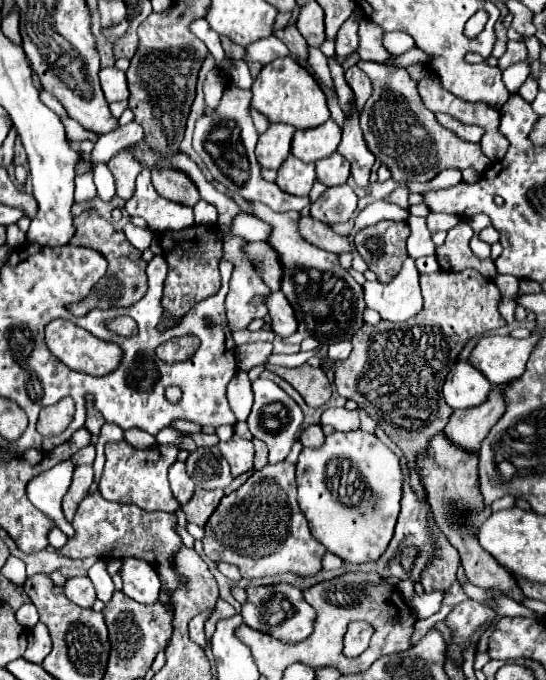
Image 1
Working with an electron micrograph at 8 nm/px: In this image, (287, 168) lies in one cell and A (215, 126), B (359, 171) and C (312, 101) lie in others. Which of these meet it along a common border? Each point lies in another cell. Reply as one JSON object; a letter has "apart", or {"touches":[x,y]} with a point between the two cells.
{"A":{"touches":[288,192]},"B":"apart","C":"apart"}

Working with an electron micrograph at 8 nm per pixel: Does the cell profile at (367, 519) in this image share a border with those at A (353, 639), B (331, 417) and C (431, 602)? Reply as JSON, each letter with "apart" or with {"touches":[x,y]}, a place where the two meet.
{"A":"apart","B":{"touches":[347,430]},"C":"apart"}

